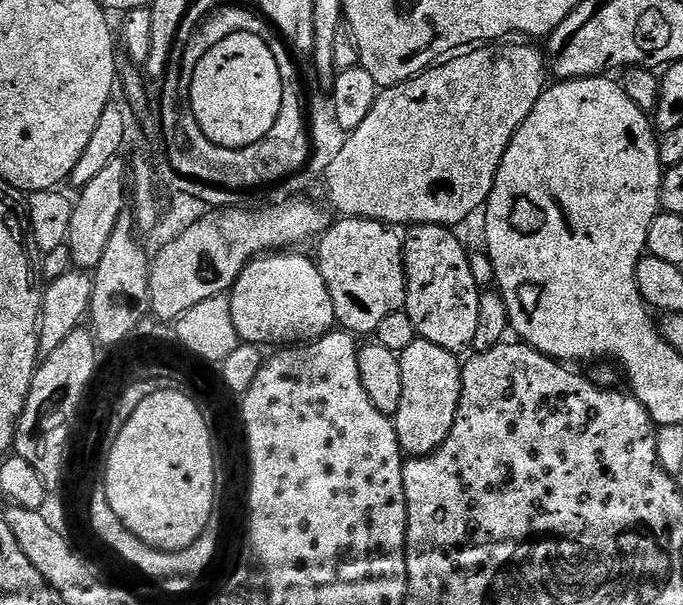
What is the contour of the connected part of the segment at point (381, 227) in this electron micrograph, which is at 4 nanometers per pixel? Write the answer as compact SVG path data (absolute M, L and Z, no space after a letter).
M340 218L319 237L320 249L314 252L316 265L320 267L326 290L330 290L330 302L334 302L336 323L343 331L357 337L371 337L378 325L389 314L401 311L406 298L406 274L404 273L404 241L395 227L377 220L353 220Z

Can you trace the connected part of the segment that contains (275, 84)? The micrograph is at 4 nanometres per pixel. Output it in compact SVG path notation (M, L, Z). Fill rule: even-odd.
M238 33L230 34L228 38L214 45L212 50L207 51L206 56L194 70L192 86L186 92L186 96L187 99L188 97L192 99L190 111L192 117L198 122L202 134L206 134L206 138L210 138L210 142L218 146L239 150L270 134L270 126L278 122L278 114L282 110L284 91L286 87L282 84L271 43L254 34Z

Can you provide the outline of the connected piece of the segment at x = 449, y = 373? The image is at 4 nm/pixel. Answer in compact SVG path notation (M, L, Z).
M419 338L414 342L410 342L410 346L406 346L406 350L399 353L399 358L400 365L402 366L402 406L398 406L398 410L394 417L394 423L396 425L396 433L398 434L398 442L400 443L400 451L407 454L409 457L429 456L431 452L436 452L444 445L446 438L450 434L450 430L454 426L454 418L458 414L458 402L462 394L462 374L460 373L462 364L458 359L457 353L447 352L446 350L442 350L442 346L434 346L434 342L426 342Z

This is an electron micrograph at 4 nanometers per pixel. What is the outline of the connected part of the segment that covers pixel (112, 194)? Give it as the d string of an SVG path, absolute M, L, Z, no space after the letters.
M116 159L103 167L85 188L79 189L70 214L68 231L68 249L72 255L73 265L80 270L95 270L99 266L102 254L118 218L126 211L126 175L127 165L123 159Z

